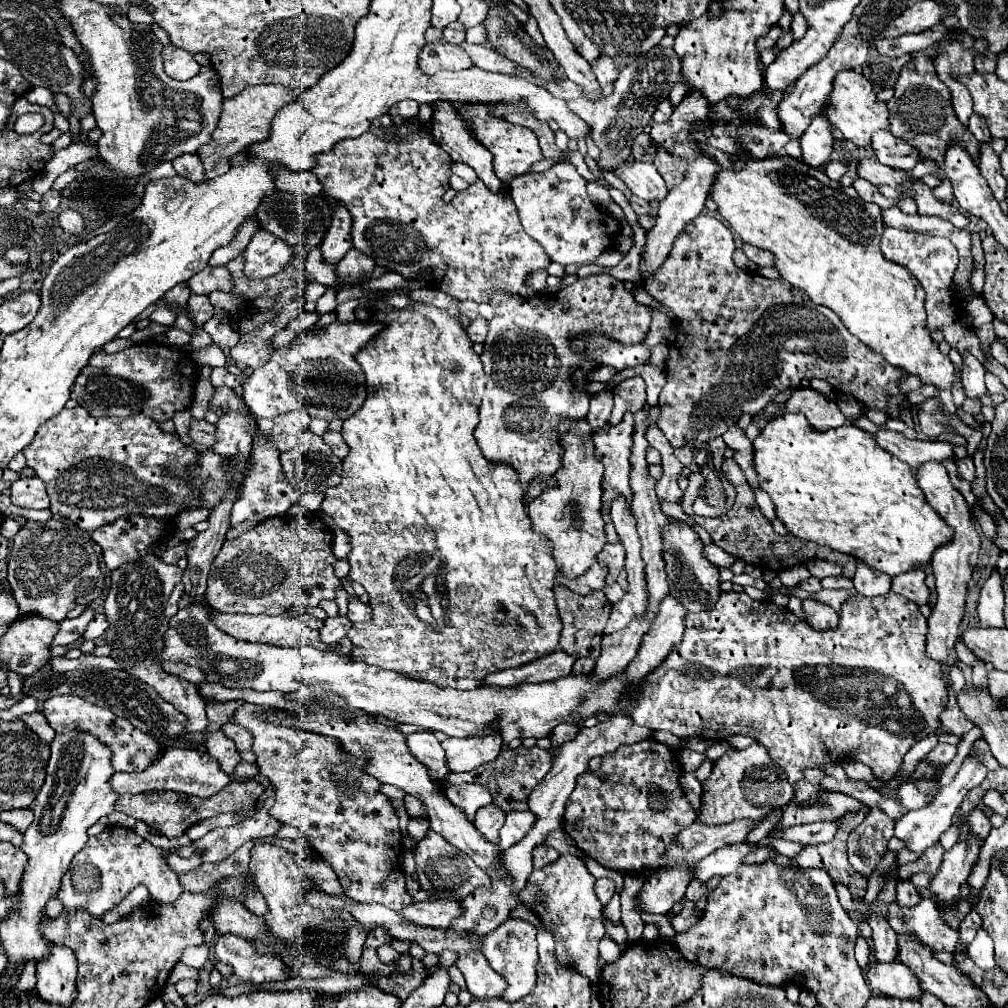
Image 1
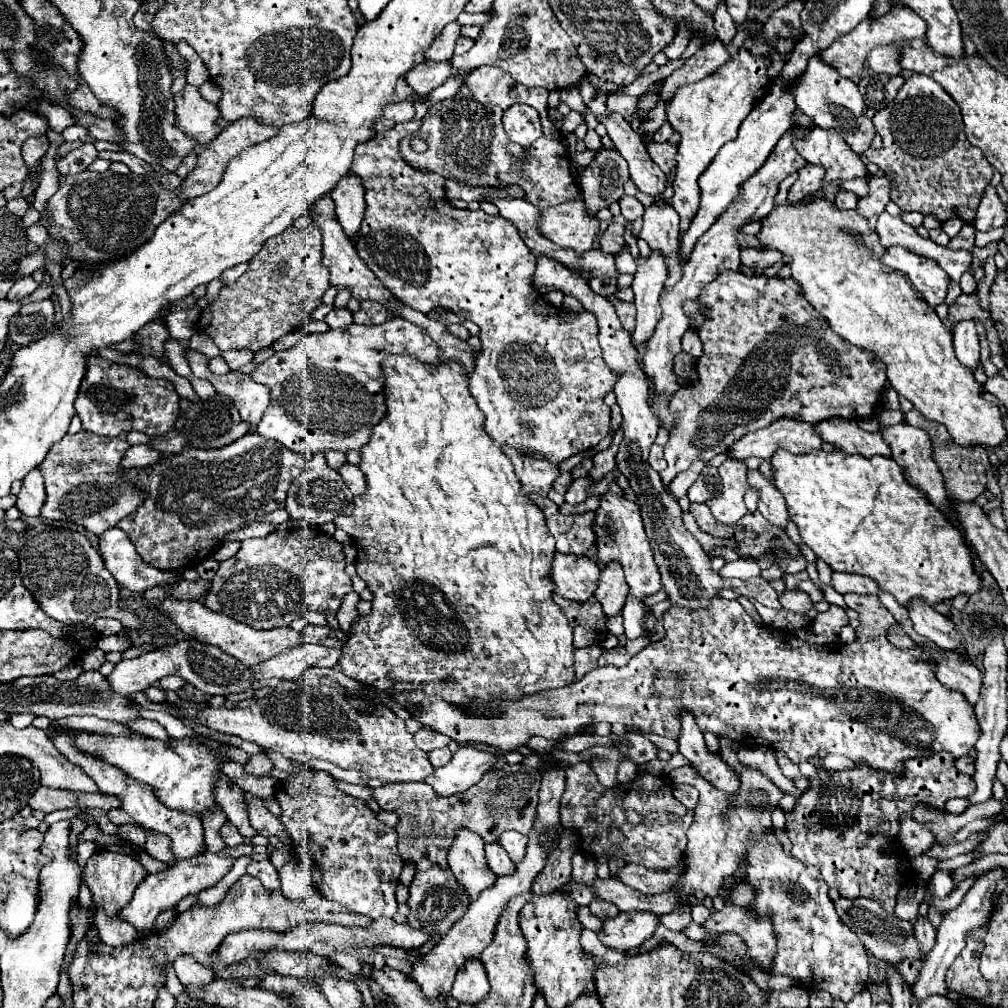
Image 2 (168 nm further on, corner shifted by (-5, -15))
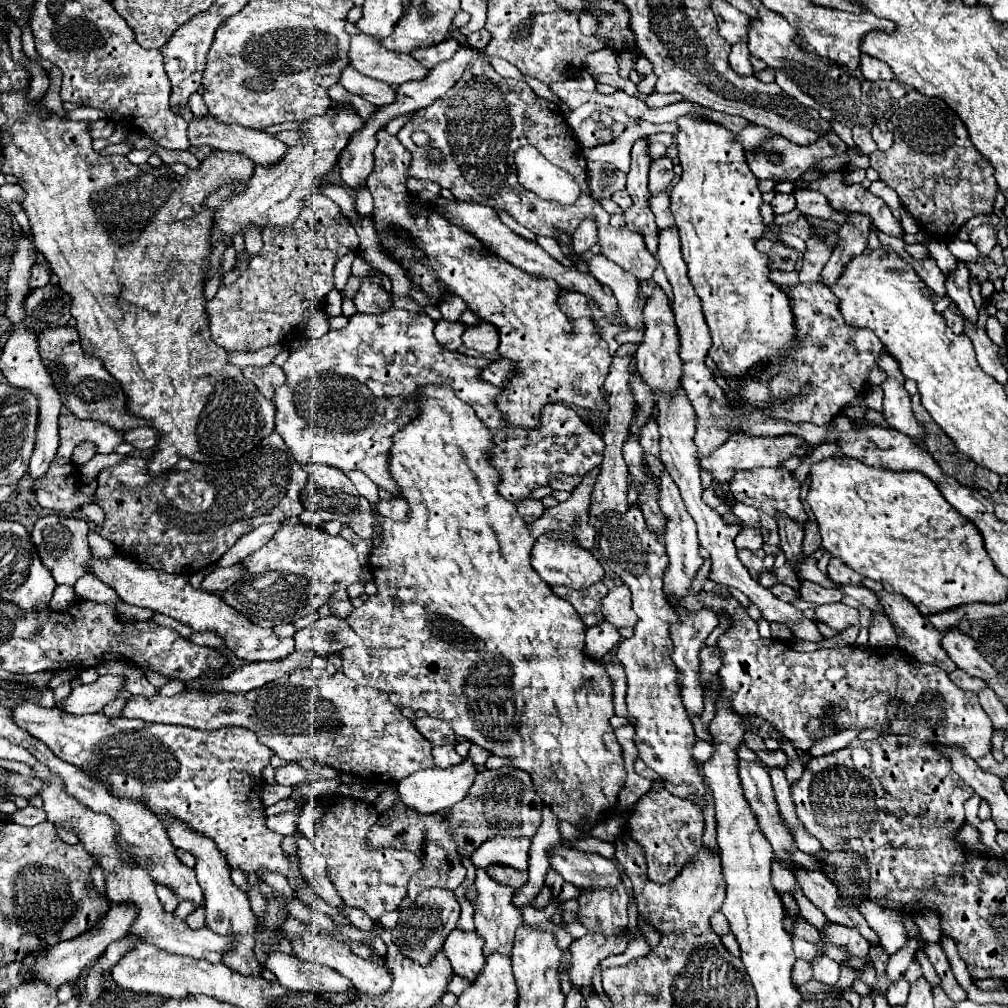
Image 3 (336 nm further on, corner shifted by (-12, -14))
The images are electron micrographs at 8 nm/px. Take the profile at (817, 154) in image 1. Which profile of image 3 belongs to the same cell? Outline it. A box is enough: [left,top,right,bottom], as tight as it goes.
[770,193,796,213]

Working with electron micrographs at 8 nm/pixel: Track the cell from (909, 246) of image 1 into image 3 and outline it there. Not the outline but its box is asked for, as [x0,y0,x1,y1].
[904,243,930,261]

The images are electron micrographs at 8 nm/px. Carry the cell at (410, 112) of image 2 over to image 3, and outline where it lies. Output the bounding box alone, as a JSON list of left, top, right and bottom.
[340,67,396,107]

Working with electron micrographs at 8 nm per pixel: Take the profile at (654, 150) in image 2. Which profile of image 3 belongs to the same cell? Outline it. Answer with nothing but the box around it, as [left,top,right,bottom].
[648,157,674,193]

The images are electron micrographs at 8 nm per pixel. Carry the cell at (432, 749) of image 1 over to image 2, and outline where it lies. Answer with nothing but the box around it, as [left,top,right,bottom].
[429,748,451,768]

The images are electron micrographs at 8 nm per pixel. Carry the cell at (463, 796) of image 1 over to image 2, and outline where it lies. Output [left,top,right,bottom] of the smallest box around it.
[449,830,497,900]

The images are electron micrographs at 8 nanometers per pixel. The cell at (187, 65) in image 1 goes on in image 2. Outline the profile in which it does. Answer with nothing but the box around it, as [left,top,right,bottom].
[175,86,223,144]

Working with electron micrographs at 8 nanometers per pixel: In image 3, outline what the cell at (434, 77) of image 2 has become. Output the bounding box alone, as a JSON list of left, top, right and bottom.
[350,35,428,85]

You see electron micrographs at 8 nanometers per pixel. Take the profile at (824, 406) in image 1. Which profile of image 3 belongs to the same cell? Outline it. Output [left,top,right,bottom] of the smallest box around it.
[700,433,808,481]

